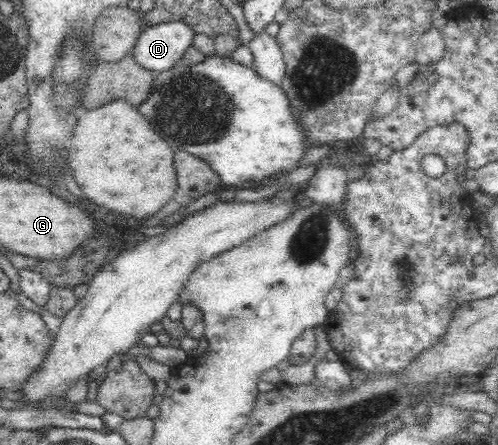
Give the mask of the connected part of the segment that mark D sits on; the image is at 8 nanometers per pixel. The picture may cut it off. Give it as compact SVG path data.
M179 21L144 26L131 52L133 59L150 71L167 71L179 64L196 32Z

